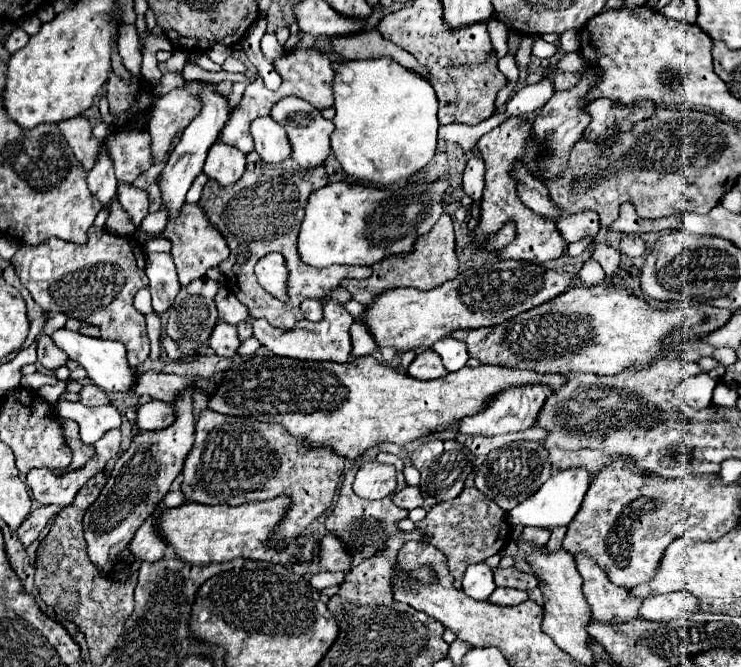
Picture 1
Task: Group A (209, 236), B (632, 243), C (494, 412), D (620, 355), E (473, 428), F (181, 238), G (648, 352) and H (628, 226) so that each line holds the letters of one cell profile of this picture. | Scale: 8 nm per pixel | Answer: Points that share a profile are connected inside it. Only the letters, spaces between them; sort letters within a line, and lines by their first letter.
A F
B
C E
D G
H

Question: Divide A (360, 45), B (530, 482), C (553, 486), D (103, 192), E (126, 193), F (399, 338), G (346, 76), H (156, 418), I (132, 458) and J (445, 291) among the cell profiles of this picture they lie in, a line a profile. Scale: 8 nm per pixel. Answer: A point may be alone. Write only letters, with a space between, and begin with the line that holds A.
A
B
C
D
E
F J
G
H
I

